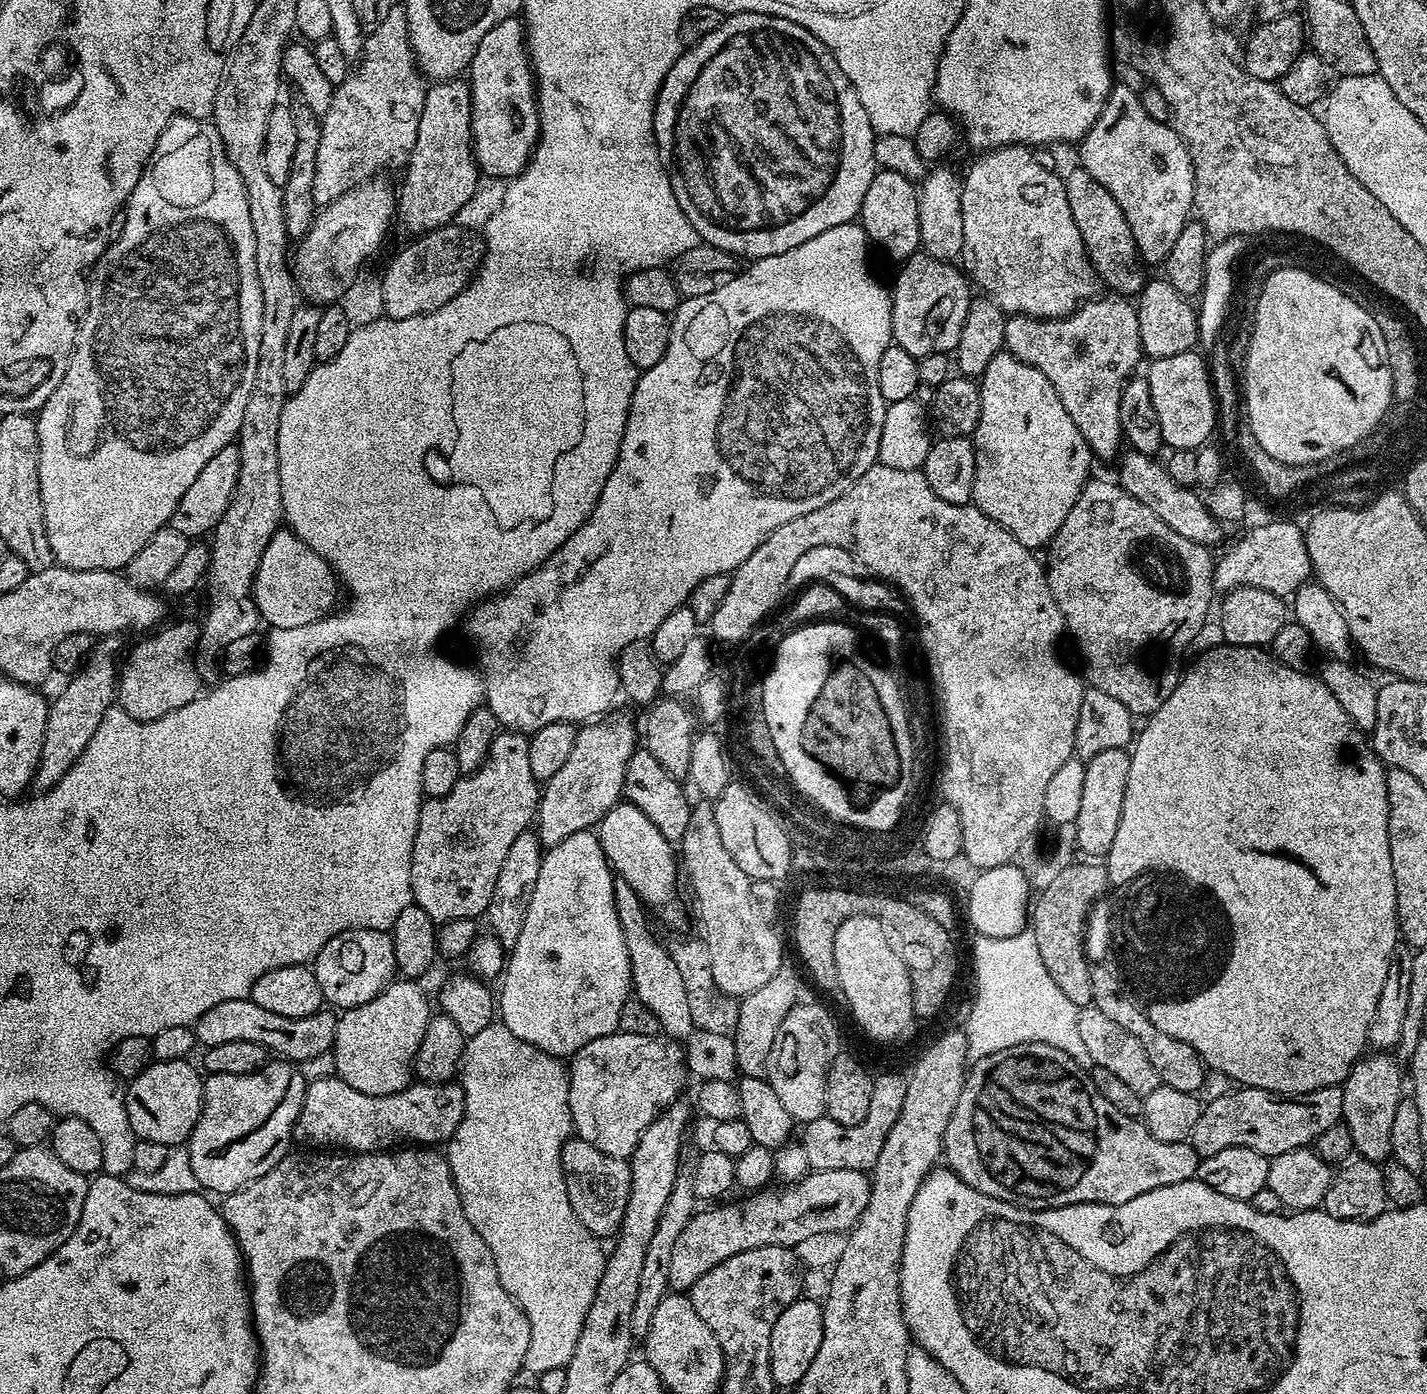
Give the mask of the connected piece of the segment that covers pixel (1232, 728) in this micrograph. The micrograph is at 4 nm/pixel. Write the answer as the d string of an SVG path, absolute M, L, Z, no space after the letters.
M1225 643L1221 647L1212 648L1205 652L1195 662L1196 665L1185 674L1180 680L1176 689L1173 687L1168 692L1166 702L1158 706L1158 710L1152 716L1147 717L1144 729L1139 729L1134 740L1134 747L1130 755L1130 778L1126 782L1126 798L1122 806L1122 818L1118 822L1118 834L1114 834L1114 846L1110 846L1106 857L1109 885L1116 885L1118 882L1128 882L1128 876L1136 872L1136 868L1145 868L1147 864L1173 864L1180 868L1180 872L1188 872L1188 876L1196 876L1200 884L1208 884L1208 888L1216 888L1216 896L1224 900L1228 912L1232 915L1232 924L1236 924L1236 956L1232 956L1232 964L1228 964L1228 972L1224 972L1224 980L1212 988L1212 992L1204 992L1204 996L1196 996L1196 1000L1188 1000L1188 1004L1160 1004L1160 1008L1152 1008L1148 1015L1150 1022L1162 1030L1162 1034L1170 1034L1170 1038L1178 1038L1186 1042L1186 1046L1194 1046L1198 1054L1204 1059L1208 1068L1222 1070L1222 1074L1230 1074L1237 1085L1245 1088L1261 1088L1271 1092L1280 1092L1284 1096L1291 1096L1302 1092L1313 1092L1319 1088L1335 1088L1343 1085L1344 1080L1351 1074L1356 1061L1365 1055L1368 1041L1368 1031L1374 1018L1375 1008L1378 1006L1379 995L1382 994L1382 984L1386 979L1386 972L1390 967L1391 958L1398 949L1398 921L1396 918L1396 887L1394 886L1394 866L1390 862L1390 838L1388 837L1388 795L1386 794L1385 765L1382 763L1371 743L1366 739L1365 733L1350 722L1346 710L1338 706L1338 698L1330 694L1330 690L1320 681L1319 675L1290 670L1282 662L1278 662L1271 651L1263 647L1247 648L1241 644Z

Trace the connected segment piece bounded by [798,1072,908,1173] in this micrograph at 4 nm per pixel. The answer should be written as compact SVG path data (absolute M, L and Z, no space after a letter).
M888 1072L885 1076L877 1075L872 1081L872 1097L870 1098L870 1114L858 1122L858 1126L842 1126L842 1122L834 1122L827 1114L814 1118L803 1125L798 1142L806 1154L809 1169L814 1172L822 1170L856 1170L867 1173L878 1162L878 1154L882 1154L882 1146L886 1146L886 1138L898 1116L902 1114L902 1104L906 1102L908 1081L896 1072Z

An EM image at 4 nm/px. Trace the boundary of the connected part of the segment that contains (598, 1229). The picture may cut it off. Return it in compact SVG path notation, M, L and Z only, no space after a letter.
M570 1138L564 1143L560 1161L570 1206L574 1206L574 1214L582 1222L582 1226L586 1226L588 1233L597 1238L604 1238L608 1228L619 1229L626 1214L626 1202L632 1185L629 1161L604 1154L590 1142L579 1138Z

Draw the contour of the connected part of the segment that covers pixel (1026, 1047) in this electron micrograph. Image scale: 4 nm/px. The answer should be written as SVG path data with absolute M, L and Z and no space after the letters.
M1030 1042L1010 1046L1006 1050L998 1050L998 1054L990 1054L986 1058L975 1061L964 1078L964 1089L958 1098L958 1106L954 1106L954 1114L946 1126L944 1135L943 1159L952 1173L966 1186L986 1194L990 1198L998 1198L1002 1202L1017 1204L1020 1208L1041 1212L1047 1208L1061 1208L1075 1204L1125 1204L1130 1198L1138 1198L1138 1194L1146 1194L1150 1190L1158 1190L1162 1186L1174 1186L1178 1182L1186 1182L1196 1175L1196 1168L1200 1164L1201 1156L1188 1142L1158 1142L1154 1134L1150 1134L1148 1127L1139 1119L1124 1113L1125 1109L1114 1102L1106 1102L1102 1094L1094 1086L1091 1075L1075 1060L1062 1050L1042 1042Z

